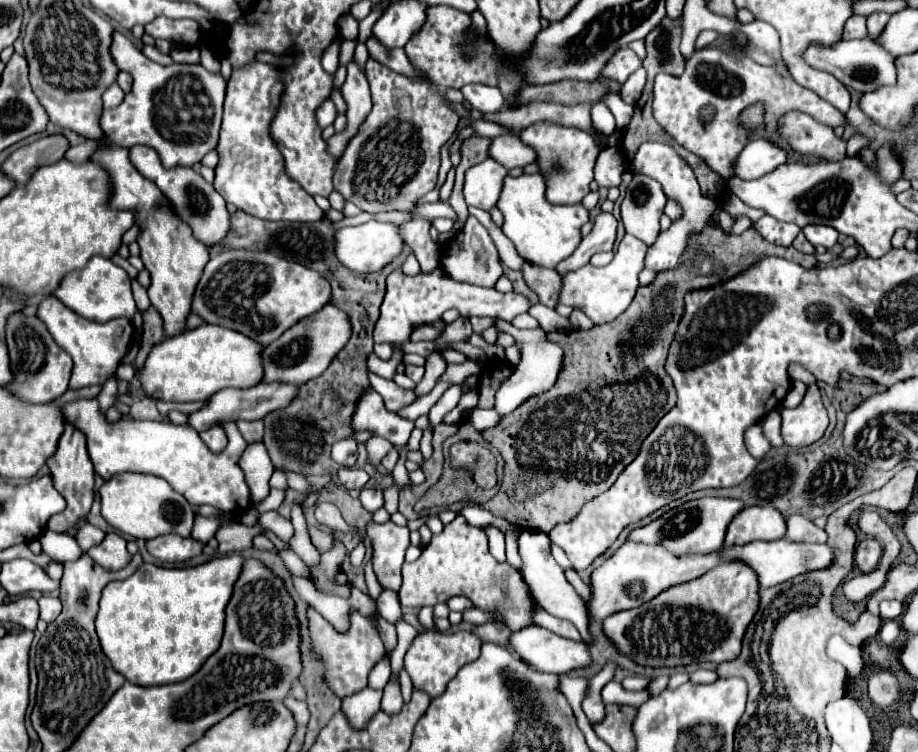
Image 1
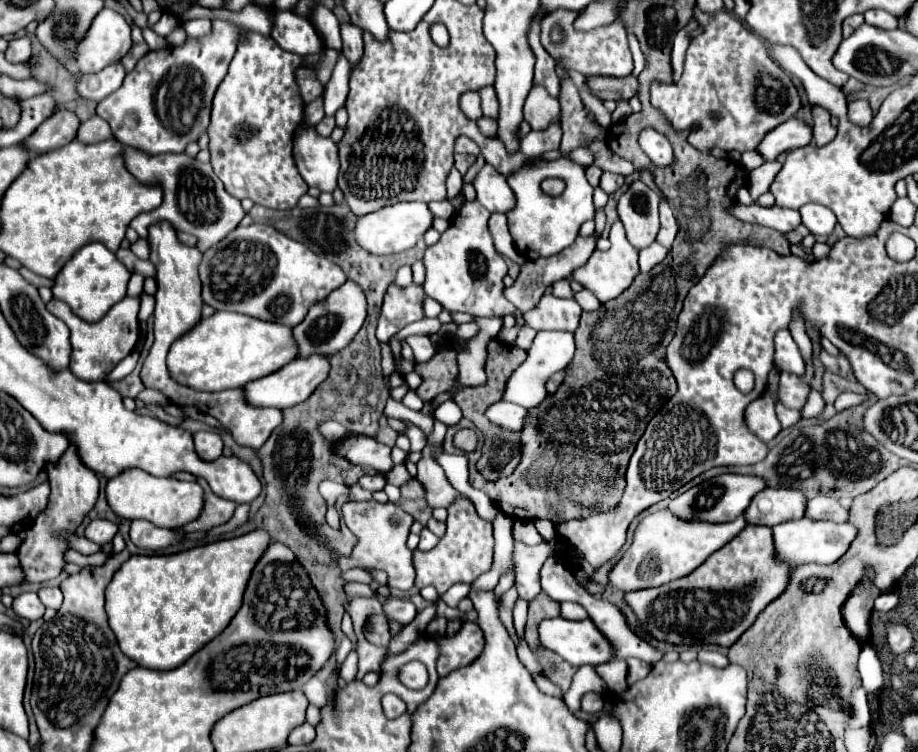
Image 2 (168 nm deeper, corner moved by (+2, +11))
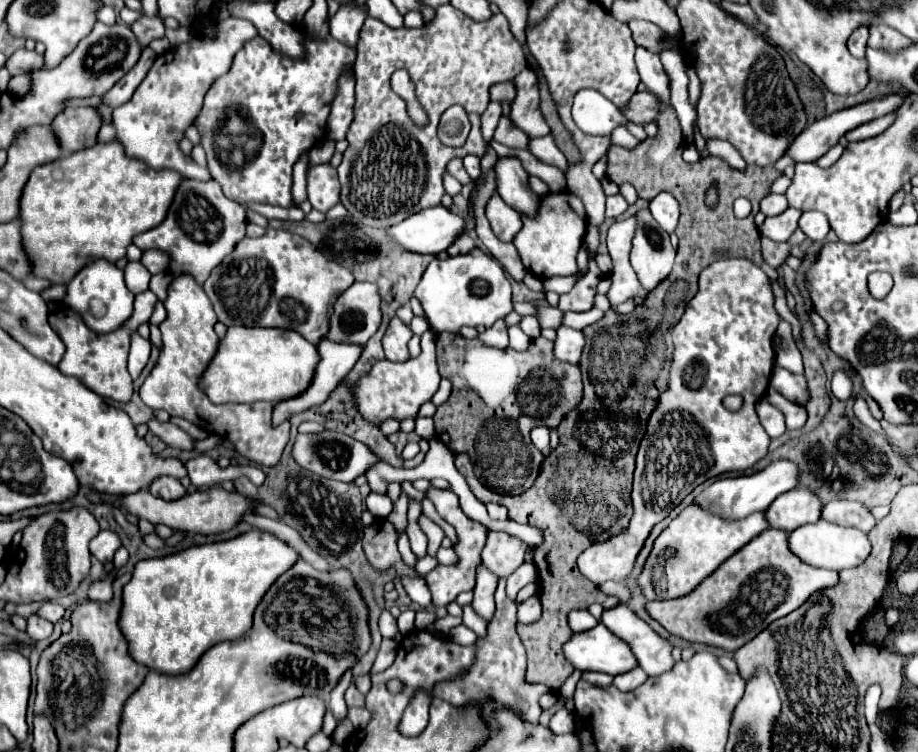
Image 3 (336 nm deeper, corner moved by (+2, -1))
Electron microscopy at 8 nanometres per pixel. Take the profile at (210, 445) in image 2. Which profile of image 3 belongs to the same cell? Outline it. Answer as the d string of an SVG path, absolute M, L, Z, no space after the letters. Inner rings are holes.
M199 455L199 457L193 457L185 463L185 467L189 469L189 479L191 483L201 489L201 487L213 487L213 485L219 485L221 481L233 481L241 475L247 475L247 477L255 484L262 485L265 481L265 475L261 469L257 469L257 466L239 466L229 465L229 467L221 467L217 461L213 461L209 455Z

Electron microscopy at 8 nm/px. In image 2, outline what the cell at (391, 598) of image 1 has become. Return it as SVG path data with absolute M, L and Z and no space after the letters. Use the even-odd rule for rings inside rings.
M389 597L383 607L385 607L385 611L387 611L389 617L393 617L395 621L407 625L407 623L411 623L411 621L415 619L415 615L417 615L417 609L407 609L407 603L411 603L411 601L399 599L399 597Z

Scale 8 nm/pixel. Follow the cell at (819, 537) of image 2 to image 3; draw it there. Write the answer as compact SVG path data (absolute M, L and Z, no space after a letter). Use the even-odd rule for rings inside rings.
M819 519L817 523L811 523L811 525L803 525L797 531L789 533L787 543L789 543L789 549L807 565L833 569L833 571L857 567L859 563L863 563L867 559L867 555L871 551L871 543L863 531L857 531L851 527L839 527L839 525L827 523L823 519Z

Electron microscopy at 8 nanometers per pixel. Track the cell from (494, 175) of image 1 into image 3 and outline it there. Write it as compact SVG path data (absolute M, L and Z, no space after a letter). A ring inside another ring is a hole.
M495 191L495 195L491 195L489 203L485 205L485 215L491 223L493 233L501 239L501 241L513 241L513 235L521 229L521 217L517 211L513 211L513 207L509 207Z

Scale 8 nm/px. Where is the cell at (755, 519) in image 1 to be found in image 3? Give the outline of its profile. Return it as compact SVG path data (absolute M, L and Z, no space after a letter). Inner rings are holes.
M791 489L779 495L767 509L765 519L769 527L781 531L795 531L821 519L821 499L809 489Z

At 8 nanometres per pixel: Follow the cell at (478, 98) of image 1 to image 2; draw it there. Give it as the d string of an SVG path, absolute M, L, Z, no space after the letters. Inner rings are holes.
M485 87L485 89L479 91L479 95L481 95L483 115L489 117L489 119L497 119L497 115L499 115L499 101L497 101L495 89L493 87Z

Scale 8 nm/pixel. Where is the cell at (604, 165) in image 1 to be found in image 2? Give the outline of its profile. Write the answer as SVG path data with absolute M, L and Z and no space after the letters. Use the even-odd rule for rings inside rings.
M603 173L603 177L601 177L601 189L607 193L607 195L611 195L613 191L617 191L619 187L623 187L623 177L621 175L613 175L613 173Z

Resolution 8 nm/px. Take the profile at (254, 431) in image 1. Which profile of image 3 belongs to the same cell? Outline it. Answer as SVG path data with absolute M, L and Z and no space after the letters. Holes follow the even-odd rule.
M175 275L167 291L165 309L167 317L159 325L163 337L159 361L139 389L139 397L143 399L143 403L151 409L165 409L169 415L183 417L191 423L197 421L195 425L203 431L231 439L235 449L257 465L277 463L289 441L289 421L273 427L271 403L213 405L207 395L197 387L199 373L209 365L219 341L213 331L213 325L217 323L215 311L203 287L191 275Z

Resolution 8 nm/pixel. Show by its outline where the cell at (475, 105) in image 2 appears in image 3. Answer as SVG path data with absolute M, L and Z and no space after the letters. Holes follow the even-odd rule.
M491 101L489 107L487 107L487 111L481 115L481 133L483 133L485 141L493 139L493 131L497 127L499 115L501 115L501 105L495 103L495 101Z

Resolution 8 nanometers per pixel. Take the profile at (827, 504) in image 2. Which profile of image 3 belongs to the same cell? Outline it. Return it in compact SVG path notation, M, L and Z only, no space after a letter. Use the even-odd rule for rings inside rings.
M829 501L821 517L829 523L837 523L841 527L857 527L859 531L871 531L875 519L869 515L869 509L857 501Z

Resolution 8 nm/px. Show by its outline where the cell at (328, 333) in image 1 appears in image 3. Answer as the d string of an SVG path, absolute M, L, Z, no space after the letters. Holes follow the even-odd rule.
M353 283L335 301L335 309L333 309L333 315L331 315L331 325L329 325L329 331L327 331L325 339L337 341L337 343L347 343L349 341L349 343L365 345L369 341L369 337L379 329L379 323L381 323L381 307L379 305L381 305L381 299L379 299L377 287L373 283Z

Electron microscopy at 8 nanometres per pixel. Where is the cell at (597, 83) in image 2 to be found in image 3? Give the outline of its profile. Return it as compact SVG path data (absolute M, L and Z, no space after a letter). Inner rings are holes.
M637 91L621 111L623 111L623 115L629 121L633 121L637 125L649 123L649 121L655 121L655 115L657 115L657 99L649 91L645 91L645 93L639 93Z

